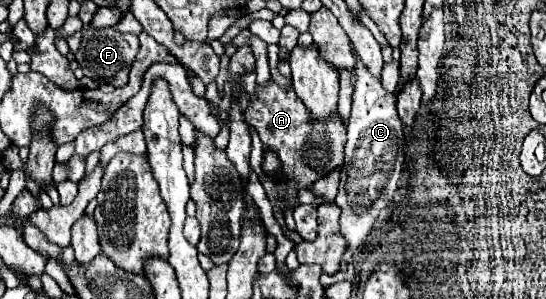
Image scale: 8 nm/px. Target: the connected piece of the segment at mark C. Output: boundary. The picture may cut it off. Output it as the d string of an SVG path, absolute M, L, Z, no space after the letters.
M356 56L354 64L354 94L352 114L348 120L348 142L346 158L340 168L340 188L336 204L342 208L340 232L346 236L348 252L342 260L342 270L348 268L348 260L356 246L362 246L370 234L374 222L382 210L393 201L398 190L398 180L404 168L404 130L396 112L396 96L386 92L378 76L372 76L362 60Z

